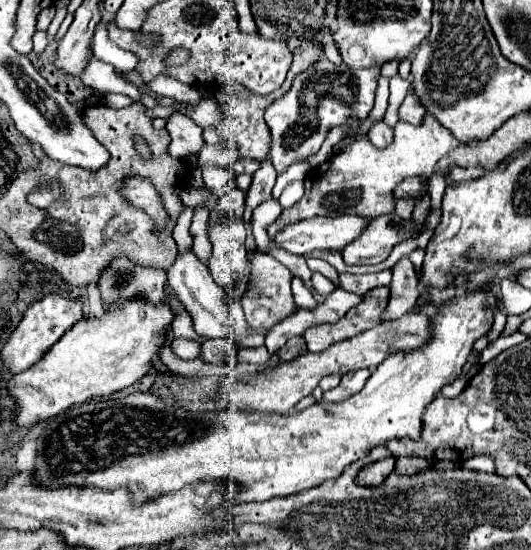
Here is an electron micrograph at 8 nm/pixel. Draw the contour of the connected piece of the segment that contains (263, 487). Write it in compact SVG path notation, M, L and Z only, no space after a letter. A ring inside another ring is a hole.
M466 275L464 277L468 281L468 291L462 293L462 295L450 295L446 299L438 299L434 303L434 315L432 315L432 337L428 339L428 343L424 343L422 347L418 349L412 349L412 351L396 351L392 353L388 359L384 359L376 371L370 375L370 379L366 381L366 385L362 387L360 393L344 399L344 401L338 401L338 403L312 403L310 407L306 407L304 411L300 413L288 413L288 415L276 415L276 413L260 413L260 411L248 411L248 409L216 409L216 411L188 411L188 409L182 409L178 405L170 405L166 403L164 399L160 399L158 395L154 393L132 393L128 397L96 397L88 403L82 403L82 405L76 405L76 407L70 407L66 409L64 413L52 417L46 427L42 429L38 441L36 441L36 463L34 463L34 469L32 469L32 475L34 475L34 481L44 487L44 489L58 489L58 487L68 487L68 485L74 485L74 487L96 487L96 489L102 489L102 491L116 491L120 487L124 487L128 493L130 493L130 501L134 507L140 507L152 499L158 499L162 495L168 495L168 493L174 493L178 489L182 489L184 485L192 485L196 481L224 481L224 483L234 483L238 487L238 491L234 495L230 495L228 491L224 491L224 497L226 499L232 499L234 503L250 503L250 501L268 501L268 499L274 499L274 497L286 497L286 495L294 495L294 493L300 493L304 489L312 489L316 485L320 485L322 481L326 479L332 479L332 477L338 477L346 465L350 465L352 461L360 459L360 457L366 457L370 453L370 449L374 449L376 445L384 445L386 441L394 439L394 437L418 437L420 433L420 425L422 425L422 413L424 413L424 407L440 393L440 389L448 383L452 383L454 379L460 377L462 373L462 367L464 363L468 361L470 357L470 351L474 347L474 343L486 335L492 327L492 321L494 321L494 309L502 305L502 295L496 293L496 287L492 287L492 281L486 279L486 283L472 283L472 275Z

